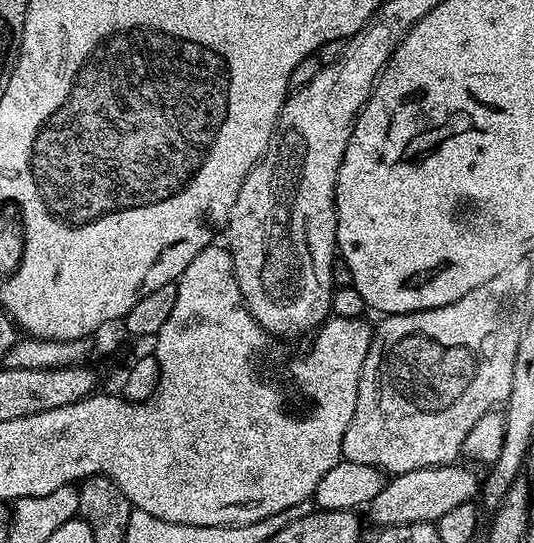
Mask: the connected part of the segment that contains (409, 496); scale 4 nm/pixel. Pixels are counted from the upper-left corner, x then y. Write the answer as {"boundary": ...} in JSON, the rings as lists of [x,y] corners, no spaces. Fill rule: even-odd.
{"boundary":[[[462,463],[424,467],[407,473],[395,473],[387,480],[385,487],[372,499],[368,506],[370,521],[374,527],[399,525],[400,523],[437,523],[452,507],[474,501],[480,493],[480,477]]]}

